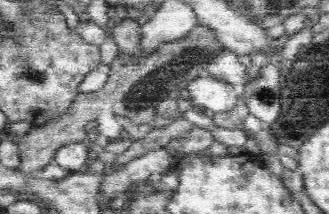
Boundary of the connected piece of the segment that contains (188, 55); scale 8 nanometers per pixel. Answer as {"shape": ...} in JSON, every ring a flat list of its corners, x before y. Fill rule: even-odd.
{"shape":[[127,17,121,22,116,23,112,29,112,35,118,46,118,52,115,59,109,65,111,70,107,82,98,91,80,93,75,101,72,102,72,105,69,106,66,114,56,117,54,121,49,122,46,126,32,127,26,135,17,139,20,153,20,167,18,167,18,172,30,176,34,171,39,171,46,167,46,165,51,164,60,147,64,147,65,145,74,142,92,142,87,139,86,124,96,120,102,111,115,113,118,118,124,116,136,124,155,124,157,117,155,108,158,105,158,102,167,96,168,91,176,87,186,88,188,83,193,79,208,76,209,71,206,69,207,63,216,54,219,54,222,50,226,49,226,47,223,47,216,39,217,35,213,29,210,29,205,25,198,25,194,27,186,37,170,43,158,45,148,57,144,57,144,59,140,59,140,61,136,61,136,63,132,63,132,65,127,65,127,63,125,63,126,56,140,57,140,55,142,55,140,49,141,27,139,26,138,20]]}

